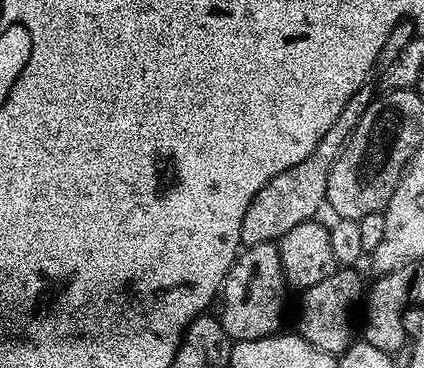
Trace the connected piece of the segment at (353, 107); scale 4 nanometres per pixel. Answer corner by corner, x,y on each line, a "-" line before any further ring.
362,86
354,93
352,100
344,104
344,112
340,112
336,124
332,124
332,128
324,132
320,144
309,156
300,160
300,164
292,164
292,168
280,172
280,176
272,176
272,180
268,180
268,184
264,184
260,192
256,192
252,204
248,204
248,212
244,212
244,224
240,228
240,236
246,246
255,246
261,242
277,243
288,232
292,232
296,224
304,224
319,217
318,209
326,206
328,176
332,164
350,141
350,135
376,97
372,86

